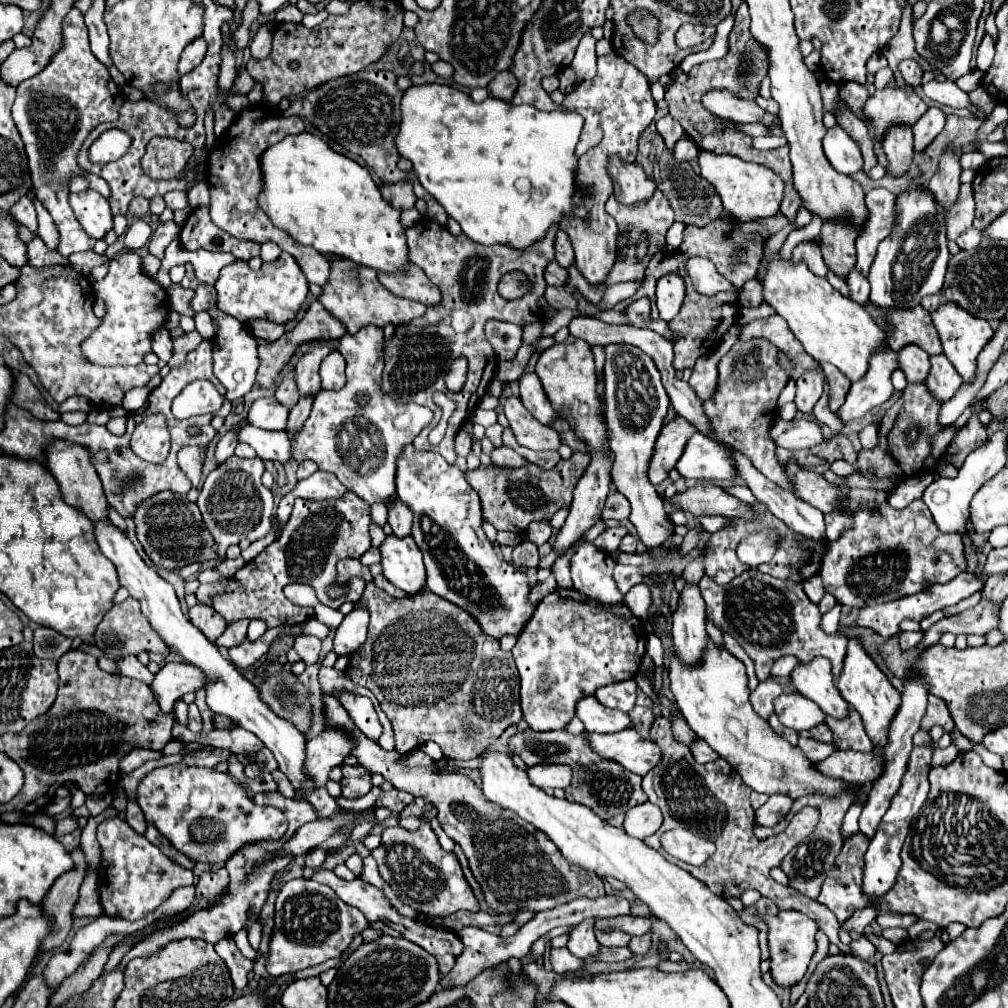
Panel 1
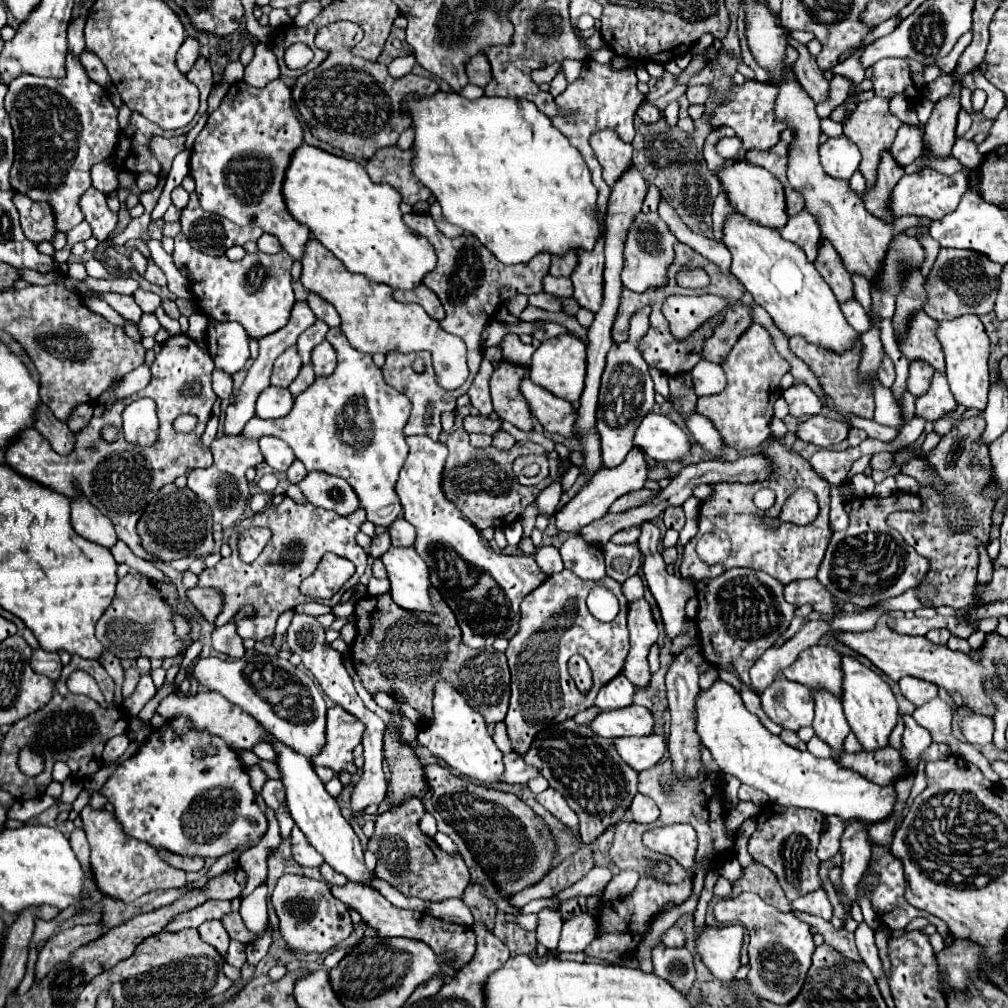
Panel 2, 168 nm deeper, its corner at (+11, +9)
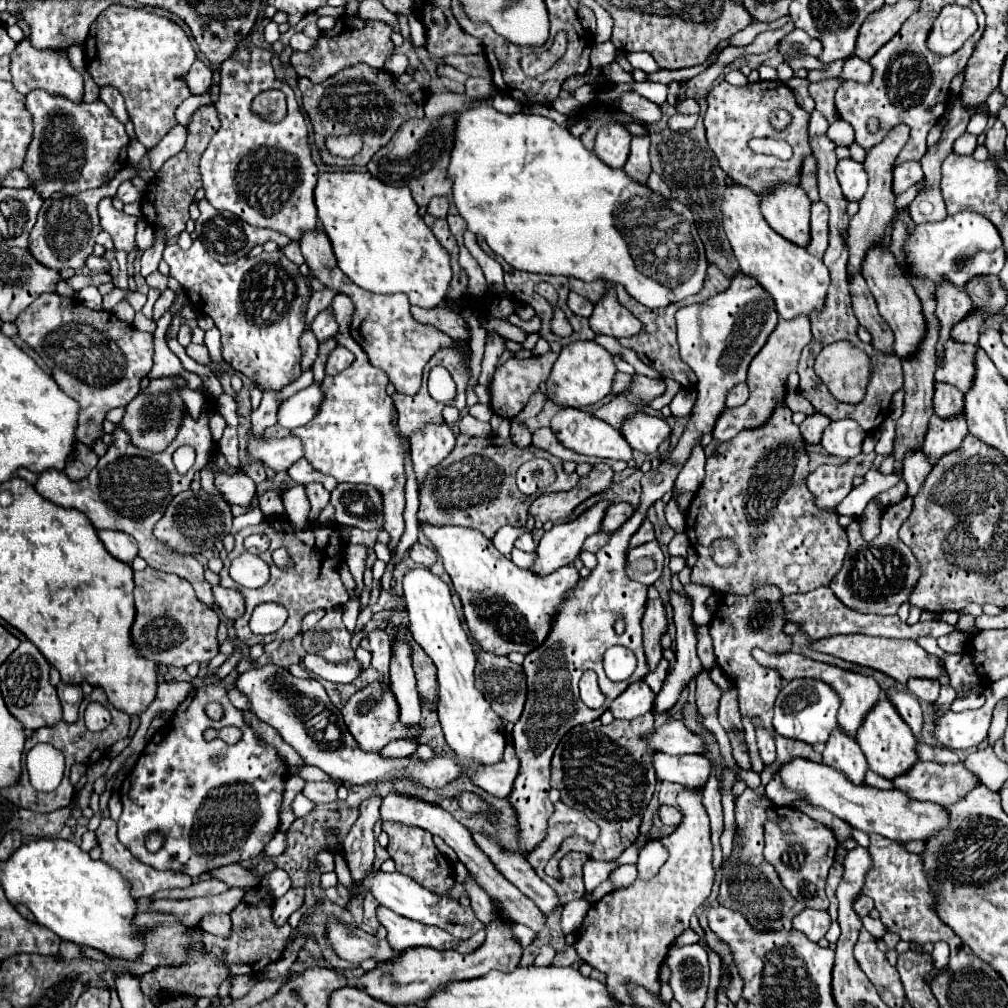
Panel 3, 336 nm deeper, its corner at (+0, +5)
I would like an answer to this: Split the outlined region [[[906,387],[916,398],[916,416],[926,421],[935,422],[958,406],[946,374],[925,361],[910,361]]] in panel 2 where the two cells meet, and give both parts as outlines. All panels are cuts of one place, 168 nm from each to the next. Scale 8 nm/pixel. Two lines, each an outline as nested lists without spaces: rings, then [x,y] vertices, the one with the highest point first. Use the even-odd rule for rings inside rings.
[[[910,361],[908,367],[908,378],[906,378],[907,391],[912,393],[915,398],[926,393],[934,373],[935,370],[933,370],[933,367],[925,363],[925,361]]]
[[[935,370],[926,393],[916,398],[916,416],[935,422],[957,406],[946,374]]]

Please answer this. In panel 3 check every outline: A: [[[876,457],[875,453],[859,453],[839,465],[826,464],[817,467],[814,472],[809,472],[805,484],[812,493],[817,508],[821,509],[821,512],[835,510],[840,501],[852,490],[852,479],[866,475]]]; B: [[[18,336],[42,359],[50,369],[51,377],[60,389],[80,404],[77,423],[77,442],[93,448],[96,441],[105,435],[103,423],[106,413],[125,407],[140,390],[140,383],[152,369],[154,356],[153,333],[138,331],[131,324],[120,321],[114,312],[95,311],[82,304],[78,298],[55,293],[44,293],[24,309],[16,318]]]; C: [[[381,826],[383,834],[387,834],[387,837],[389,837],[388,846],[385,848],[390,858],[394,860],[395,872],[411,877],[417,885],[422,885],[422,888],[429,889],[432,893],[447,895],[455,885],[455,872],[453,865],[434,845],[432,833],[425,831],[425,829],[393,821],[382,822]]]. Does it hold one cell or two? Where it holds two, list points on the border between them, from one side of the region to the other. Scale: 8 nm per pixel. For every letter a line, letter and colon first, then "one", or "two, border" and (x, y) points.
A: one
B: one
C: one

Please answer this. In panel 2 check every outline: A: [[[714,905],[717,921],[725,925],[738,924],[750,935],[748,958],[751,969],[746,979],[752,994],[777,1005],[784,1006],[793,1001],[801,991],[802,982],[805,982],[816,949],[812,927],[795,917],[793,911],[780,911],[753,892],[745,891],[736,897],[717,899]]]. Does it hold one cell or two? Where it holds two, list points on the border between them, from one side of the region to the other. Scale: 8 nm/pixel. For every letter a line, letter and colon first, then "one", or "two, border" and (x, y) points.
A: one

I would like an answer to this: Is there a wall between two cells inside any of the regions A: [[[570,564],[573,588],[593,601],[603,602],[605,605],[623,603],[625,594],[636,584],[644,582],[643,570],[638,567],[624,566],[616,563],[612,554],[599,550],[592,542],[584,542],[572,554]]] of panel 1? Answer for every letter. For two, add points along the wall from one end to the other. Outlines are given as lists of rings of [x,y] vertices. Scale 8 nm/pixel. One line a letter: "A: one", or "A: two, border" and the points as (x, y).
A: two, border (616, 563), (612, 576), (615, 584), (624, 594)

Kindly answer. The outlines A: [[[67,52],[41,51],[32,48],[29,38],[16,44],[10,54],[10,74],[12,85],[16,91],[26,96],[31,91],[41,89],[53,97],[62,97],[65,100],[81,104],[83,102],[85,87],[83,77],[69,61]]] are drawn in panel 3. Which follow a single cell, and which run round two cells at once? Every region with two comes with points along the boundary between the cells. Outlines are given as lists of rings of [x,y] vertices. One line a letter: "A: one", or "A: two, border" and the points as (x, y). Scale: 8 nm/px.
A: one

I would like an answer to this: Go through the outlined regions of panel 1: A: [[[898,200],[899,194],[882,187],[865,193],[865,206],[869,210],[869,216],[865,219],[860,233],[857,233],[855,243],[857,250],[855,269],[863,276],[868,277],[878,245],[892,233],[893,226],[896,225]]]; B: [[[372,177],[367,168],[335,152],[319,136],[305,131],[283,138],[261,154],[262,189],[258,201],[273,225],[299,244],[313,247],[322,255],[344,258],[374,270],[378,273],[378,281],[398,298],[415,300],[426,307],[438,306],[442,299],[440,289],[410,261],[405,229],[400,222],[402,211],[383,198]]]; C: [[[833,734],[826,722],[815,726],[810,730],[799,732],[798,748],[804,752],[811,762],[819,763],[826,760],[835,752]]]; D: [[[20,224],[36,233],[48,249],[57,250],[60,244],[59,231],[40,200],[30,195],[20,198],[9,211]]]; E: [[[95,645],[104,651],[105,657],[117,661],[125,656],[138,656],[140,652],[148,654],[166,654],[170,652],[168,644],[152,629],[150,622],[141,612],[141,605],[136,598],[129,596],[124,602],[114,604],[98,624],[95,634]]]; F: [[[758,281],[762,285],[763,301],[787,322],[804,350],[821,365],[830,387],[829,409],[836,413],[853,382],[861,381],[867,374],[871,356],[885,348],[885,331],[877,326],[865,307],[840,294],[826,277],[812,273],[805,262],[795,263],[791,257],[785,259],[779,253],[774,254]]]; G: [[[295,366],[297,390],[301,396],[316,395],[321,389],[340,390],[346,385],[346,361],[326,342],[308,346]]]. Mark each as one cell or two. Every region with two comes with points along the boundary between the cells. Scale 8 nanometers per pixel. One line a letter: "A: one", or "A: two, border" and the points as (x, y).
A: one
B: two, border (411, 263), (404, 272), (378, 273)
C: two, border (801, 737), (811, 737), (832, 743)
D: two, border (32, 197), (38, 223), (35, 232)
E: one
F: two, border (820, 364), (828, 362), (834, 365), (852, 383)
G: two, border (333, 350), (318, 366), (321, 388)

